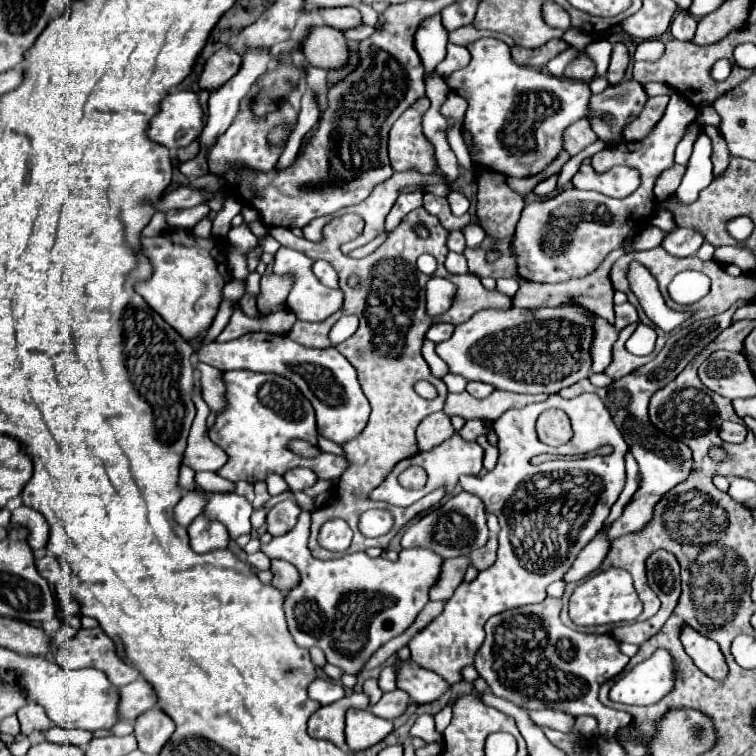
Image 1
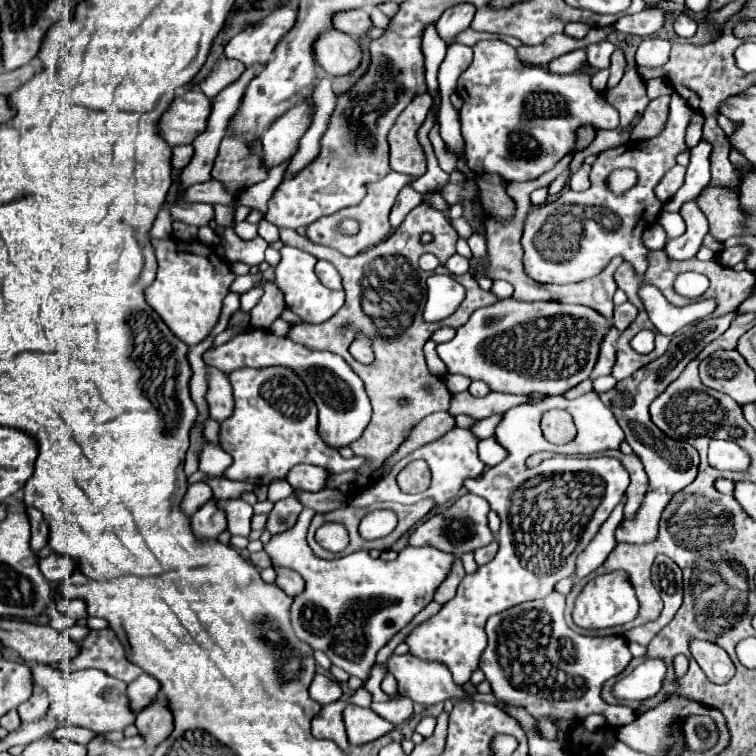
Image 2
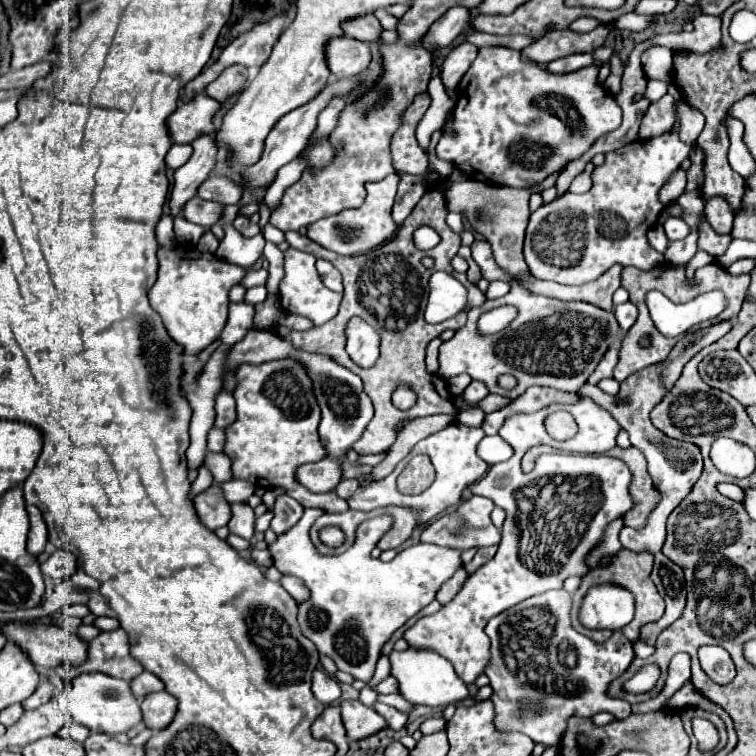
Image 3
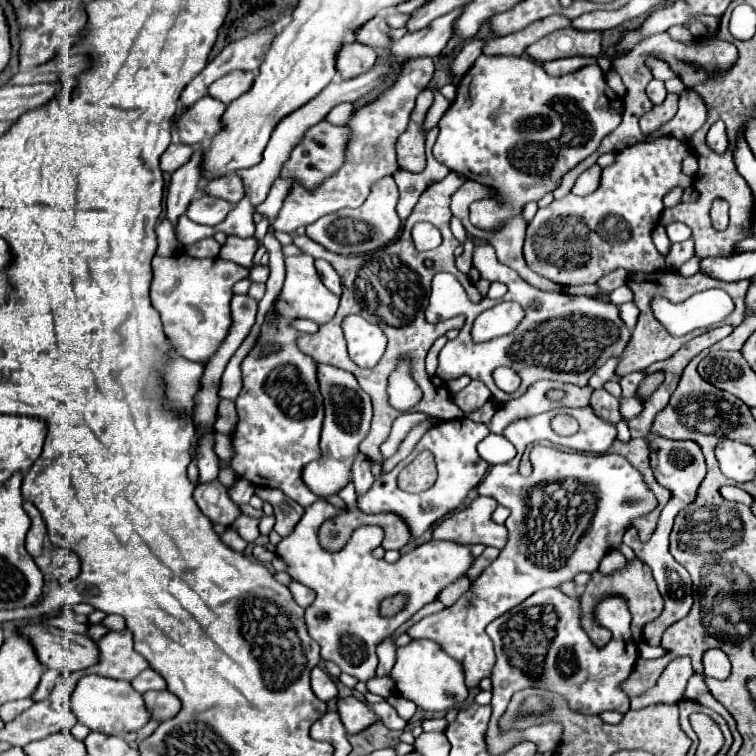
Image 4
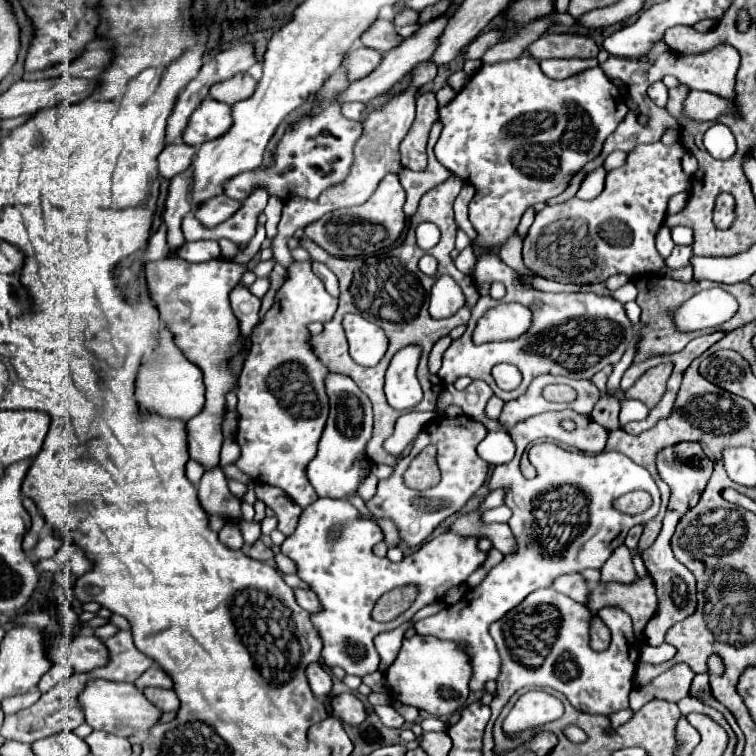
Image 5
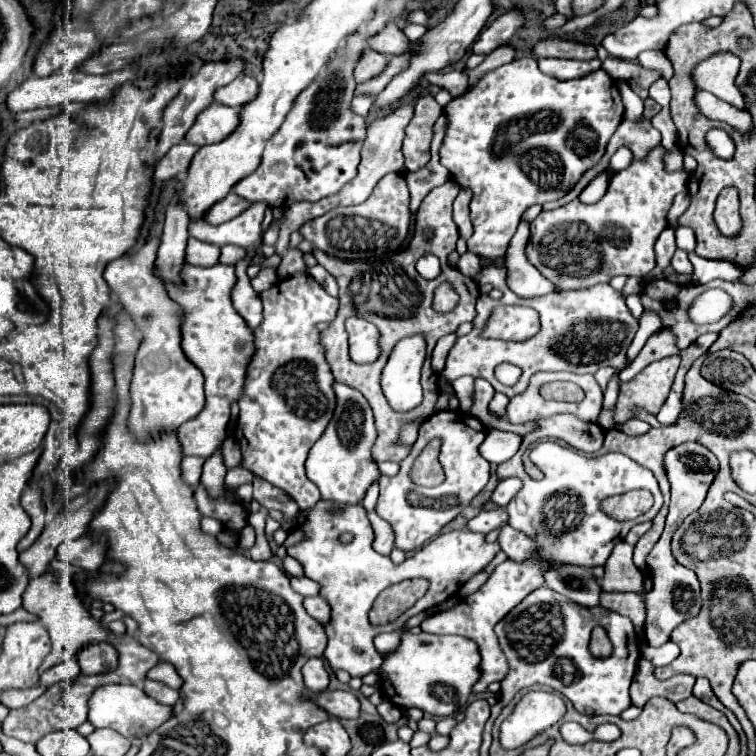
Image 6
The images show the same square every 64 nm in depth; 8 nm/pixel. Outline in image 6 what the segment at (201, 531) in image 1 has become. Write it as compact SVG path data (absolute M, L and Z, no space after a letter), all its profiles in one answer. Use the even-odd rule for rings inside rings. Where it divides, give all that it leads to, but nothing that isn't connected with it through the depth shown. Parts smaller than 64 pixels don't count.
M218 448L212 456L206 458L204 462L204 474L202 474L202 484L208 488L208 492L214 498L220 498L224 494L224 476L226 476L226 466L222 458L222 448Z

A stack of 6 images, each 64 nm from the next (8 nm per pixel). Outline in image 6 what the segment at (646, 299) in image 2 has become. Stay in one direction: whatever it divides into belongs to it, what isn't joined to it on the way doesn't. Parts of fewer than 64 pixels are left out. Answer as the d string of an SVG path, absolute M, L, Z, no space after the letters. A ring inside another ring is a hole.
M714 288L714 290L706 290L694 304L692 304L692 310L688 310L692 322L696 324L712 324L716 320L720 320L732 306L732 300L730 296L720 290L720 288Z

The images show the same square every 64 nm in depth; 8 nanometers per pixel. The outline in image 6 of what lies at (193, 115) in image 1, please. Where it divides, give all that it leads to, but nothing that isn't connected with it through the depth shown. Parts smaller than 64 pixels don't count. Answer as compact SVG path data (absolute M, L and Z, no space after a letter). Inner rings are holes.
M214 102L212 108L208 108L208 112L204 112L204 116L200 116L200 120L196 120L196 124L188 130L186 140L196 146L216 144L224 140L228 134L232 134L238 124L240 124L238 108L228 108Z

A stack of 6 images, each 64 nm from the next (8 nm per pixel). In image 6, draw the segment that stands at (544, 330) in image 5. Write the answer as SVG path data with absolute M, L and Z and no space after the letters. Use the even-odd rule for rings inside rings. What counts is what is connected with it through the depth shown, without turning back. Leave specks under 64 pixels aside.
M504 264L484 266L474 279L481 285L489 283L492 286L504 286L504 296L499 300L492 299L486 294L479 296L478 316L474 318L472 332L456 340L454 348L448 354L446 368L442 370L442 376L446 376L450 382L454 382L464 374L470 374L474 378L486 378L496 388L496 392L504 392L506 396L512 398L524 392L530 376L538 370L566 370L574 374L594 374L598 368L604 366L612 366L618 370L626 368L628 364L626 350L638 330L638 320L632 316L630 308L626 306L624 296L618 290L614 290L610 284L598 284L596 288L588 288L582 292L562 292L562 294L552 292L536 300L520 300L518 296L512 296L512 292L508 292L508 286L504 284ZM508 304L530 306L538 310L542 330L534 338L528 338L524 342L482 338L480 332L484 330L494 308ZM502 362L510 362L522 368L522 376L514 386L504 386L496 380L494 368Z

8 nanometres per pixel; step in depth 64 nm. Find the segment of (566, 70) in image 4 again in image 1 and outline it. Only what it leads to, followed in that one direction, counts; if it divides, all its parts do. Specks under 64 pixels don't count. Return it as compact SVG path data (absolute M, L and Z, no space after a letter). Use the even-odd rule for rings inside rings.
M568 48L568 50L564 50L562 54L558 54L556 58L552 58L552 60L546 64L548 72L550 72L552 76L562 76L564 70L566 70L566 66L568 66L578 54L580 54L580 52L578 52L576 48Z

